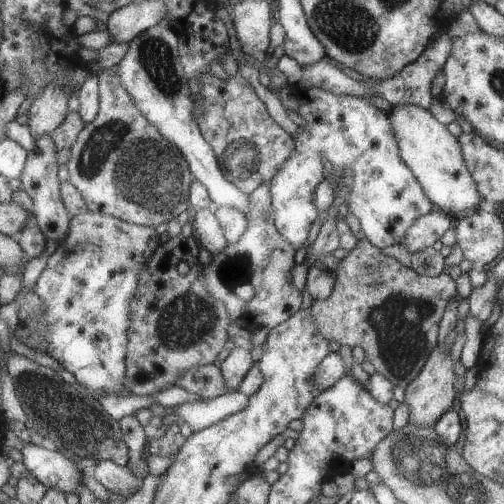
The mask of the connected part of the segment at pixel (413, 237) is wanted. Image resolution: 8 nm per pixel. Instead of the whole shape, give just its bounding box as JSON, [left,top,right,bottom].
[400,208,454,255]

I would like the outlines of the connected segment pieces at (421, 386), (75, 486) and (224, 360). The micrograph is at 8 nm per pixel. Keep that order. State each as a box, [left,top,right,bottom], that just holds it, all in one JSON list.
[[404,344,455,426],[20,443,84,494],[217,346,254,391]]

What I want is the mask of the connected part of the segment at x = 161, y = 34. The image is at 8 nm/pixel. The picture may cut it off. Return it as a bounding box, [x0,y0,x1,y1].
[116,24,249,217]

